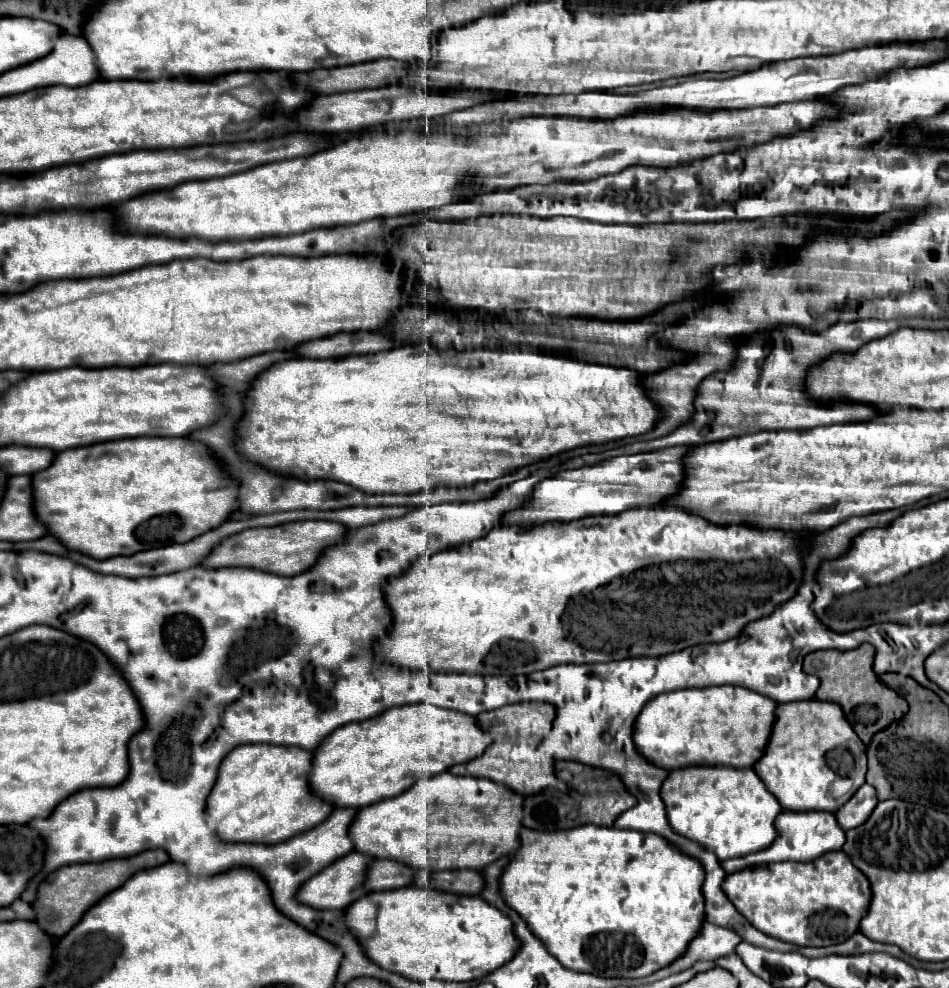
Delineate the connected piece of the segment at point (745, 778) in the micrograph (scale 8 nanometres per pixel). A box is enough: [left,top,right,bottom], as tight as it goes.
[660,767,782,861]

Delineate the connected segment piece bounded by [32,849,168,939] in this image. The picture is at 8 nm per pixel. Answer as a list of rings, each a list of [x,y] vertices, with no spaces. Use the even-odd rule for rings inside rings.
[[[162,849],[144,851],[134,857],[126,859],[110,859],[102,863],[80,863],[80,865],[68,865],[60,867],[58,871],[50,873],[40,885],[36,893],[36,901],[32,903],[36,913],[36,923],[42,931],[46,931],[50,937],[60,939],[64,933],[68,933],[84,915],[88,907],[92,907],[96,901],[100,901],[106,893],[118,889],[128,877],[132,877],[140,869],[152,869],[158,865],[168,863],[168,855]]]

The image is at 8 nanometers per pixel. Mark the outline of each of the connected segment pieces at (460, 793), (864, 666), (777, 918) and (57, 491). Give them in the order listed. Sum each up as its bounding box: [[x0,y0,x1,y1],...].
[[348,771,522,871],[802,643,908,743],[722,851,870,947],[32,437,236,559]]

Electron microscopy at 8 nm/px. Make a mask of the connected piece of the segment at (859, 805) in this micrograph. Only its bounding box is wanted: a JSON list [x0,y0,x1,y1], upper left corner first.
[836,783,878,831]

